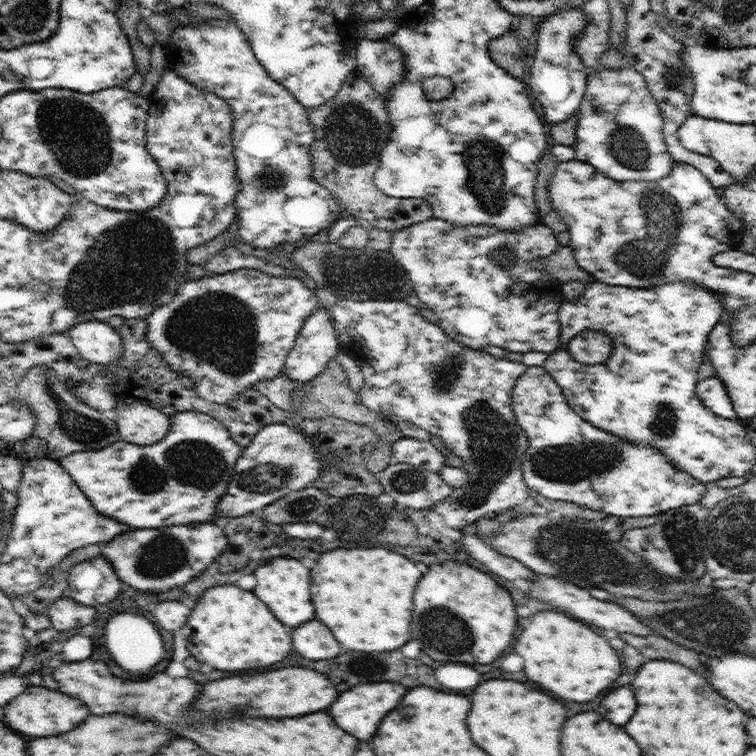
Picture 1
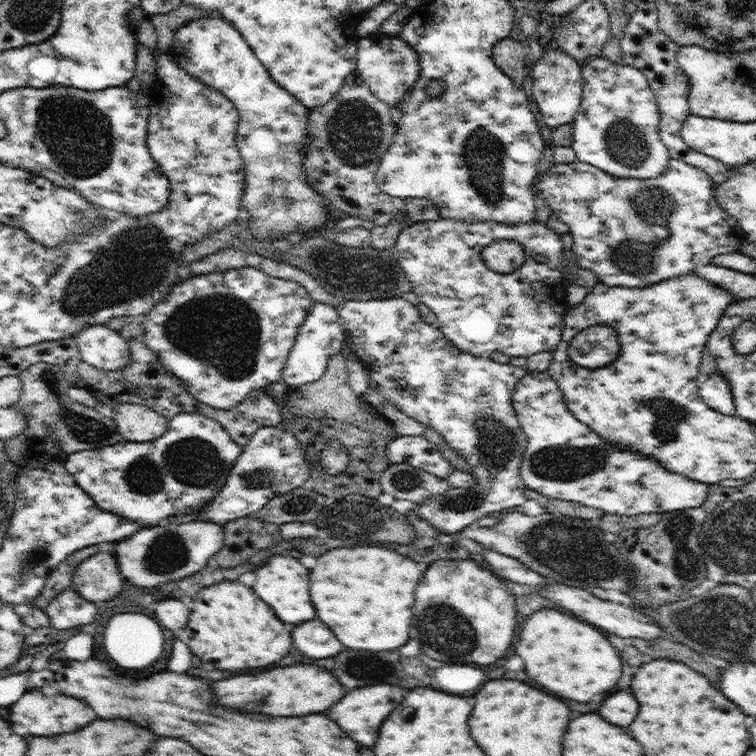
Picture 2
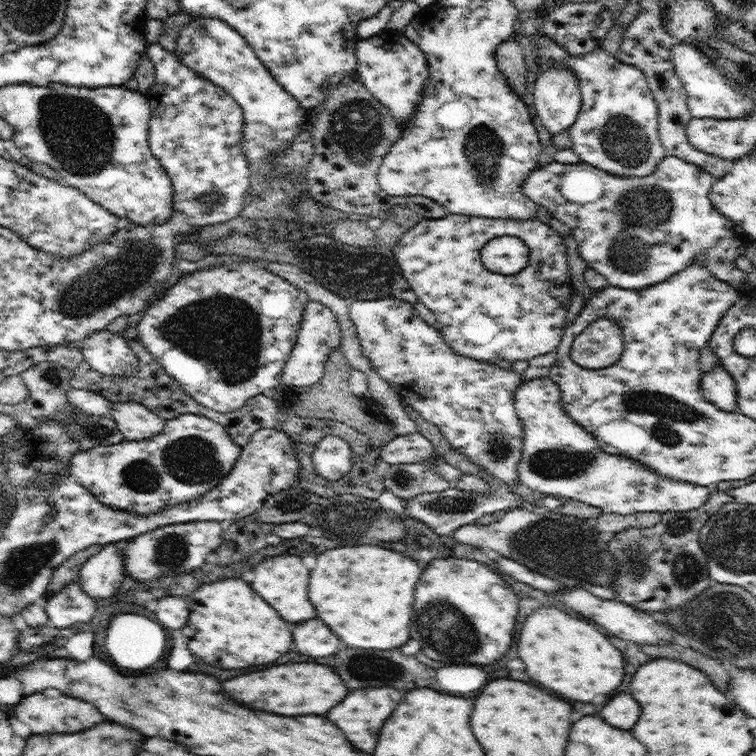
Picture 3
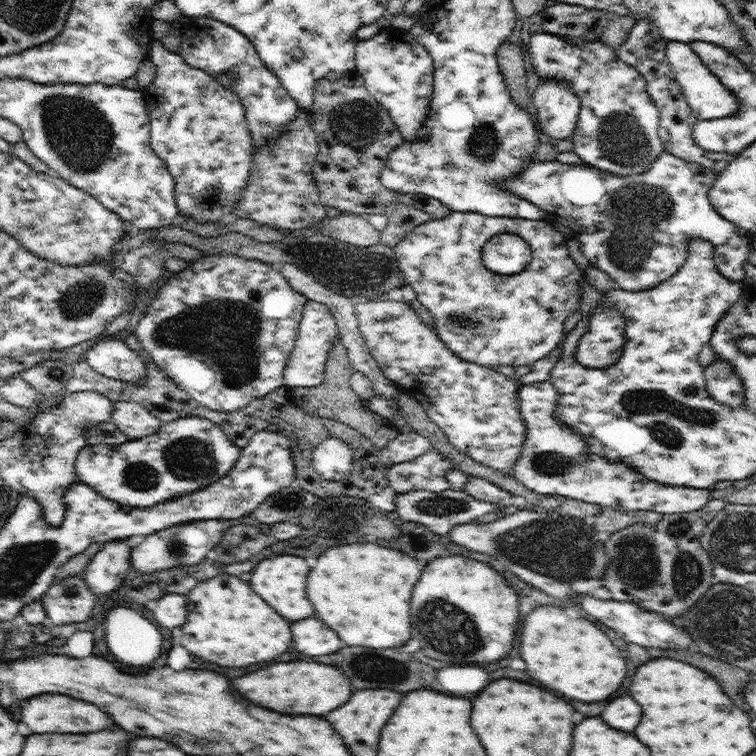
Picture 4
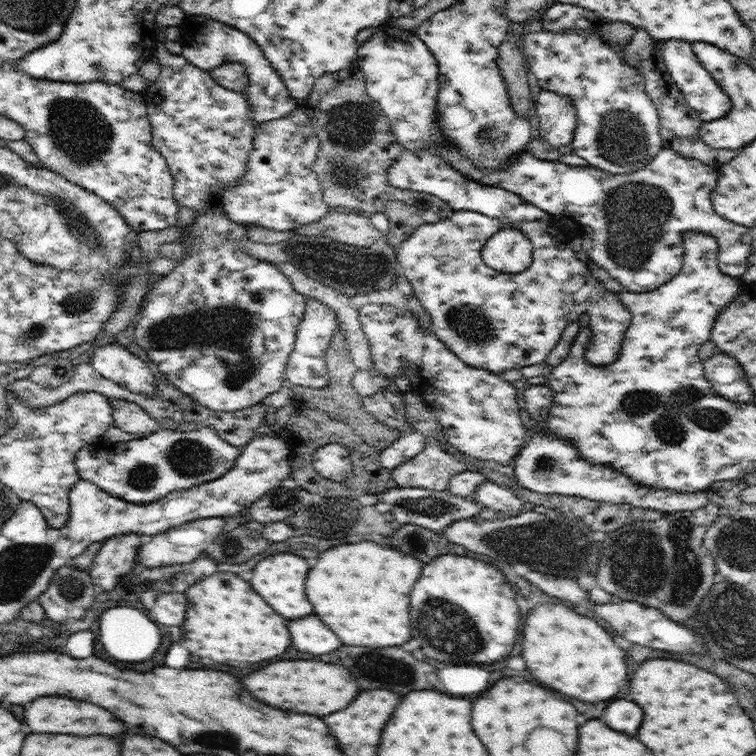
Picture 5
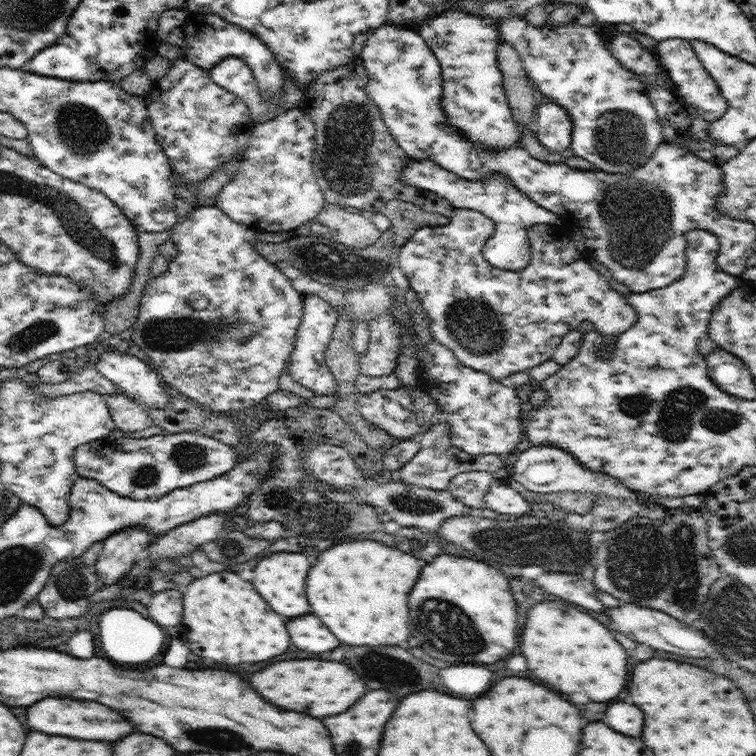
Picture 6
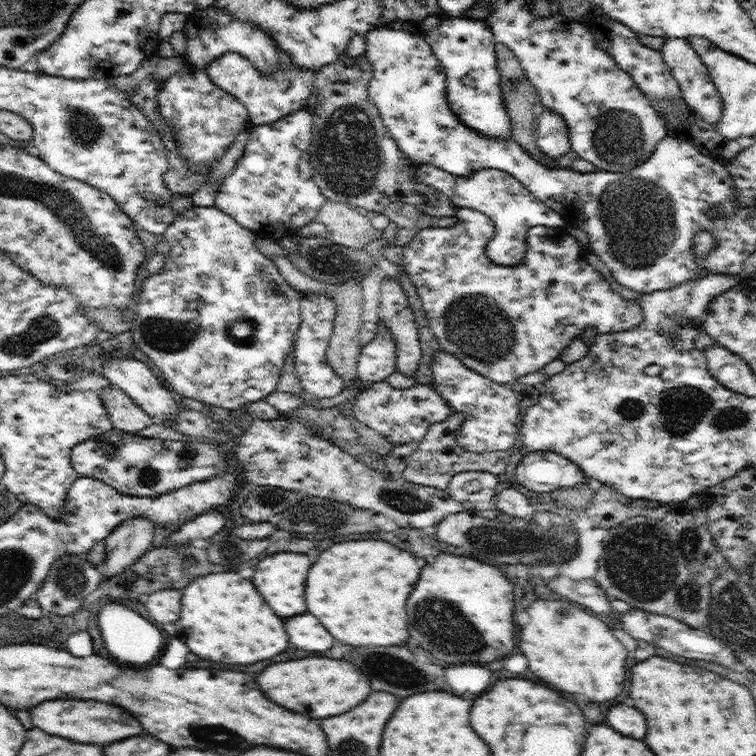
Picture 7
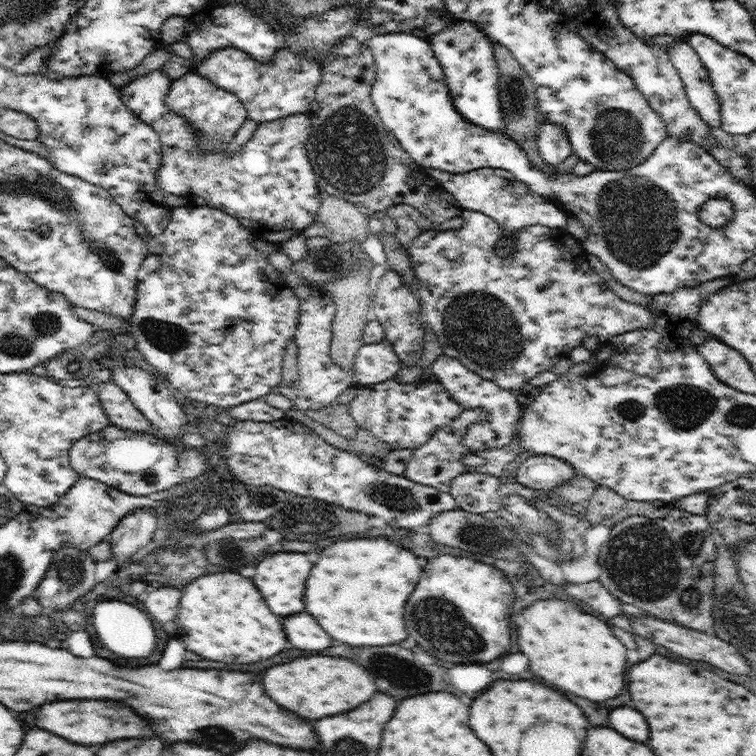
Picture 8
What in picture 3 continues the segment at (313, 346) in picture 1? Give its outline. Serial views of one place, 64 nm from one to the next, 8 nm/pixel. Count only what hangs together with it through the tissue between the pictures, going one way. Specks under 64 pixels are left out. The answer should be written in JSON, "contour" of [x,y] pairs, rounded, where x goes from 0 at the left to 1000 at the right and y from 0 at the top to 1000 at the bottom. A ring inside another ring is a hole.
{"contour":[[[409,397],[401,413],[392,455],[374,487],[373,511],[380,515],[382,512],[407,512],[418,508],[431,489],[430,484],[435,468],[450,458],[451,434],[442,413],[437,410],[434,402]]]}

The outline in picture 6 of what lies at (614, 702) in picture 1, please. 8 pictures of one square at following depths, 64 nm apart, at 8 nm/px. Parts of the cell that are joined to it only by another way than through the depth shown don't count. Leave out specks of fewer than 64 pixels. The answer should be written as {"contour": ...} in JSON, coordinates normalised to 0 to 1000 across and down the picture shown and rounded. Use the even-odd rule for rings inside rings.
{"contour":[[[815,929],[802,939],[799,955],[807,963],[815,963],[815,968],[828,971],[828,974],[849,974],[849,963],[852,963],[852,947],[847,942],[847,937],[841,937],[839,931],[828,931],[828,929]]]}

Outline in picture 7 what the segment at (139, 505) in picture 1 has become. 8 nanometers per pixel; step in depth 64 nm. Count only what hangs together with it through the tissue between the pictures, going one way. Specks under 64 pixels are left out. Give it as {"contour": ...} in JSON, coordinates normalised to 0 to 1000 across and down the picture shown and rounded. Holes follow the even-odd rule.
{"contour":[[[148,565],[143,571],[120,577],[116,582],[102,587],[94,595],[94,615],[106,631],[134,635],[165,655],[202,659],[206,653],[214,653],[214,651],[230,649],[262,636],[272,636],[300,620],[302,612],[296,610],[299,604],[288,594],[288,591],[294,591],[294,587],[286,586],[283,589],[283,585],[259,581],[258,578],[254,578],[254,582],[222,583],[197,579]]]}

